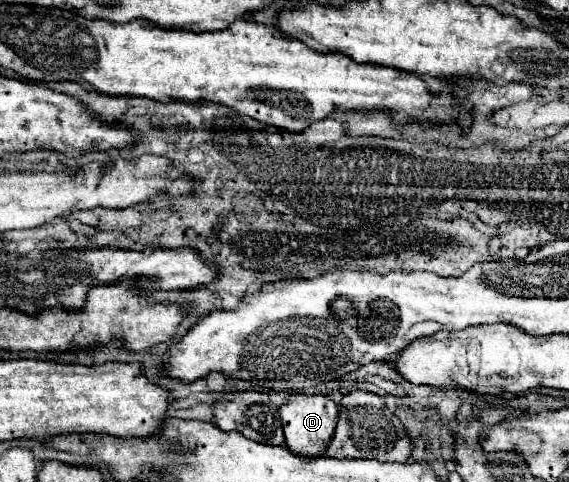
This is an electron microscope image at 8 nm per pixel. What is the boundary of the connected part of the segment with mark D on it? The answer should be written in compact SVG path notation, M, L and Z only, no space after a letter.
M289 394L289 402L279 406L285 444L301 456L317 456L325 452L329 438L337 424L337 404L327 394Z

